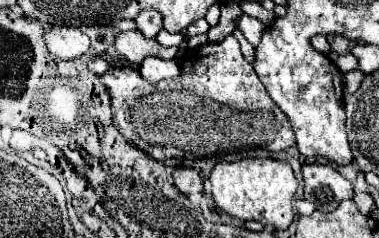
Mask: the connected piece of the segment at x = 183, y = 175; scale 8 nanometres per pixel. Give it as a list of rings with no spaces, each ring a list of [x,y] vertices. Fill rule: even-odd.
[[[180,166],[174,170],[172,174],[174,178],[174,184],[176,188],[182,192],[182,194],[196,194],[196,192],[202,192],[202,186],[204,186],[204,180],[202,176],[194,170],[194,168],[186,168],[186,166]]]

